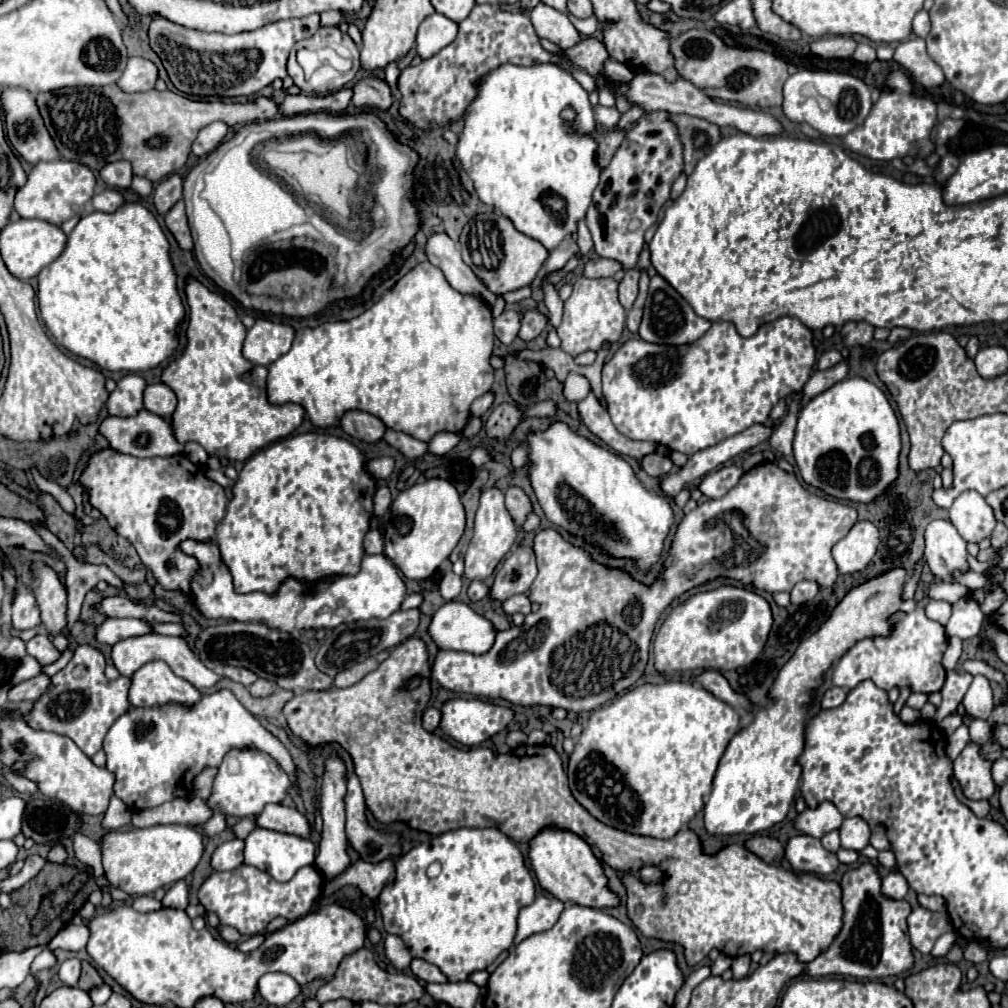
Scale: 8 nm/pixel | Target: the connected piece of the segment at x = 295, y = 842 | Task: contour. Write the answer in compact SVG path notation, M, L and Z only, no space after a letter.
M257 828L245 838L245 864L251 864L267 874L271 874L277 882L287 882L295 876L295 872L303 866L311 866L315 862L315 846L311 840L283 834L275 830Z

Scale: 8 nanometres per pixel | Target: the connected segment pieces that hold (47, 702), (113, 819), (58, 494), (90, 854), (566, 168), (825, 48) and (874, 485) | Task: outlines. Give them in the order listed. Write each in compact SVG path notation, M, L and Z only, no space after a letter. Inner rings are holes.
M79 646L73 660L51 678L49 690L35 702L33 710L25 714L27 724L69 736L91 758L101 750L109 726L131 708L127 698L131 678L119 676L117 680L107 680L103 670L103 654L93 646Z
M111 796L111 802L109 802L109 808L105 810L103 814L103 830L119 830L123 826L127 826L131 822L131 812L127 810L127 806L117 798L117 796Z
M33 472L31 476L33 476L35 484L37 484L37 486L39 486L43 492L49 492L53 498L57 498L57 502L61 504L61 508L63 508L63 510L71 515L75 514L75 502L73 502L73 498L69 496L69 492L67 492L65 488L59 488L55 482L49 482L49 480L41 478L37 472Z
M77 832L77 834L75 834L75 838L73 838L73 848L75 848L75 856L77 856L81 862L85 862L85 864L89 864L89 866L93 868L93 874L95 874L97 884L99 884L99 886L109 884L109 882L103 878L101 846L99 846L97 842L89 840L87 836L83 836L83 834L79 834L79 832Z
M553 62L533 64L533 66L501 64L501 66L495 68L493 72L487 72L483 78L479 78L475 90L477 90L477 96L475 96L475 100L467 106L467 110L465 110L465 114L463 114L465 126L463 126L463 130L461 130L461 134L459 134L459 140L457 140L457 150L455 150L457 160L461 162L463 170L465 170L465 172L469 174L469 178L473 180L473 186L475 186L475 190L477 190L477 196L479 196L479 200L481 200L483 204L489 204L489 206L493 206L495 210L499 210L503 216L507 216L507 218L515 224L515 228L517 228L519 232L523 232L525 236L529 236L529 238L541 242L547 250L555 250L567 234L575 234L575 232L577 232L577 222L579 222L581 218L585 218L585 212L587 212L587 208L589 208L589 204L591 204L593 190L595 190L597 184L599 184L599 166L597 166L597 162L595 162L597 142L587 136L587 132L593 130L593 110L591 110L591 104L589 104L589 94L587 94L587 90L585 90L569 72L565 72L561 66L557 66L557 64L553 64ZM565 106L573 106L573 108L577 110L577 124L575 124L573 134L567 132L567 128L565 128L563 120L561 120L561 110L563 110Z
M829 36L819 38L811 44L811 52L821 58L849 58L857 48L857 42L851 36Z
M845 378L811 398L799 412L793 456L801 478L841 500L871 502L895 478L901 452L897 416L887 396L865 378Z

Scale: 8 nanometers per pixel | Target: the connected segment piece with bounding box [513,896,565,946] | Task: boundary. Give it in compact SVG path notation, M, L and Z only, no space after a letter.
M537 896L533 904L521 908L517 918L517 936L513 944L517 946L525 938L529 938L529 934L549 930L557 922L563 908L565 904L553 896Z

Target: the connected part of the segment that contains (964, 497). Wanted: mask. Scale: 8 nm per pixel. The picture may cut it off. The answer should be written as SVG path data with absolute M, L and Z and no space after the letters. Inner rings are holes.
M975 490L961 492L949 508L949 520L967 542L979 542L989 538L995 528L995 516L991 506Z

